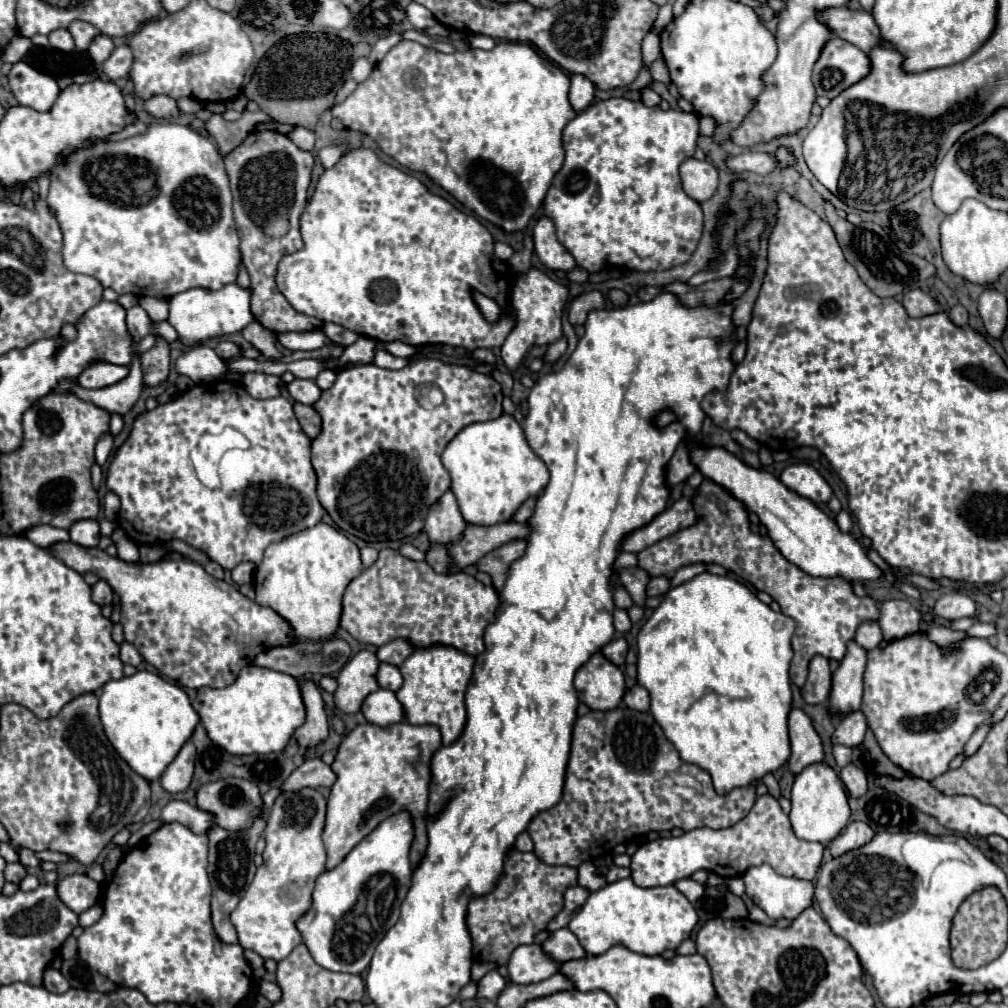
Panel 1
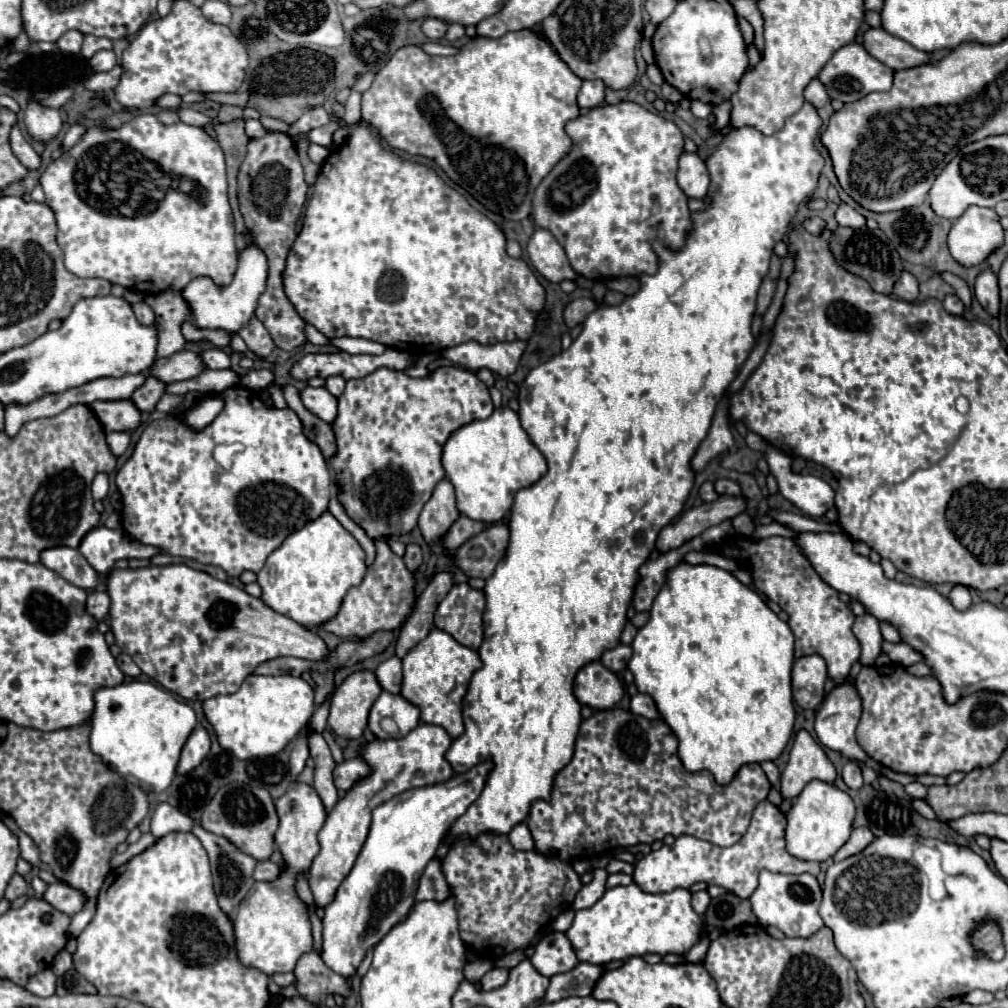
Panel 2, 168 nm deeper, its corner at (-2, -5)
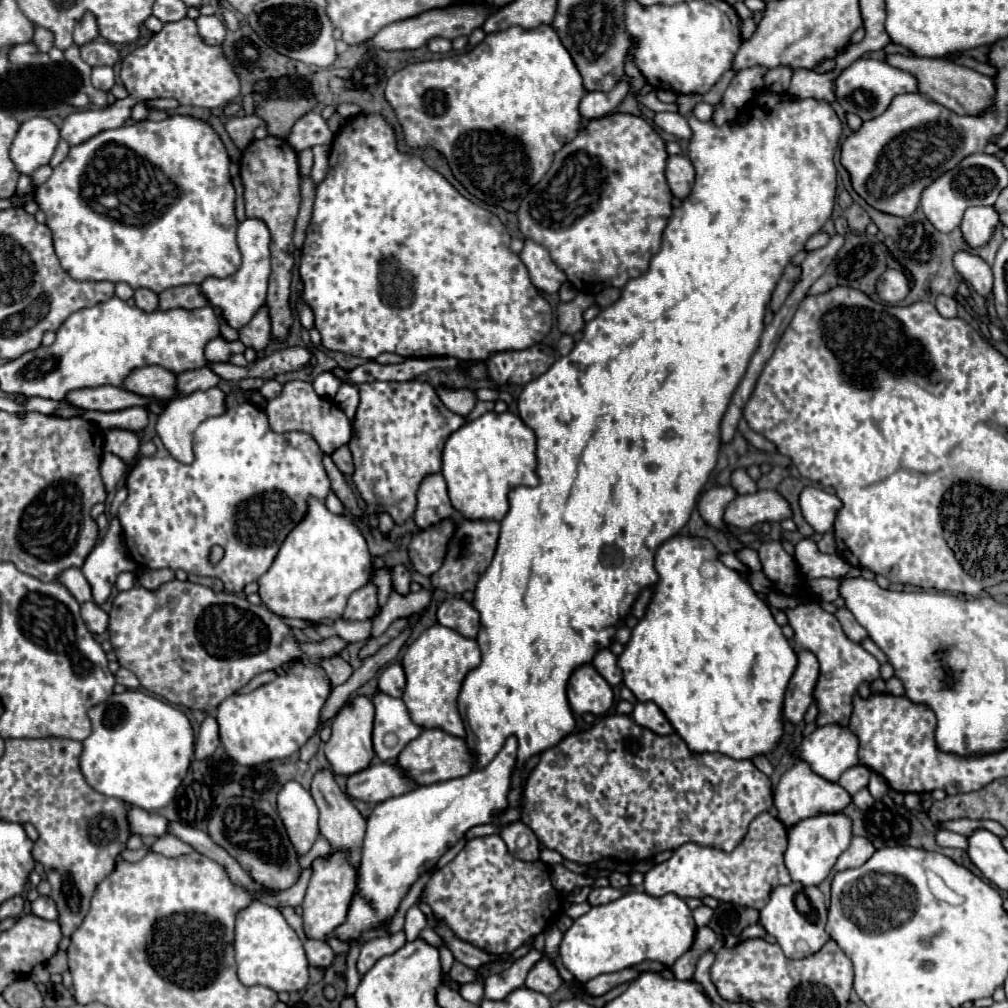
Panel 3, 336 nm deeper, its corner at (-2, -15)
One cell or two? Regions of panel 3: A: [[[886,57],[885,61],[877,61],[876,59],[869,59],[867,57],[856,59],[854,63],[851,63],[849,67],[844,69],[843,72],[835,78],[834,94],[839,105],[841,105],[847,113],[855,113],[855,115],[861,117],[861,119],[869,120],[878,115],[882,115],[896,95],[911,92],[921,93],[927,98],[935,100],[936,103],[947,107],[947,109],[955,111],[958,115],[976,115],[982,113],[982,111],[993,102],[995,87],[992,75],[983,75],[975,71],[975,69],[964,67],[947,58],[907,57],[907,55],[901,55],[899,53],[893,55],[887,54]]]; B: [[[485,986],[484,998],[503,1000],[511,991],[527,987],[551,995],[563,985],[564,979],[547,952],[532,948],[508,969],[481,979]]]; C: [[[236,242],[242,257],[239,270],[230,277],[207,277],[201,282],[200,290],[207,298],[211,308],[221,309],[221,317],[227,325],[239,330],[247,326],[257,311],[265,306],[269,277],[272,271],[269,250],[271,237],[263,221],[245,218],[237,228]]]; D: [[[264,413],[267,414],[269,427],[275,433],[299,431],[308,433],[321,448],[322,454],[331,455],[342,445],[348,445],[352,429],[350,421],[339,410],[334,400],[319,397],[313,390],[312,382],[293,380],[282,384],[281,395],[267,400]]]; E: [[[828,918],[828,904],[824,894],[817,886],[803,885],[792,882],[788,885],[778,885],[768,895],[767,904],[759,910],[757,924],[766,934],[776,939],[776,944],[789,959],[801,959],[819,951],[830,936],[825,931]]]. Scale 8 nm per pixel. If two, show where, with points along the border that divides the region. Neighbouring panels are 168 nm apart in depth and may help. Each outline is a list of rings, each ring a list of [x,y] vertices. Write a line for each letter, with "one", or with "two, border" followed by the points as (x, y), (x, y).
A: two, border (884, 61), (908, 72), (916, 81), (918, 91)
B: two, border (542, 952), (528, 971), (524, 986)
C: one
D: one
E: one

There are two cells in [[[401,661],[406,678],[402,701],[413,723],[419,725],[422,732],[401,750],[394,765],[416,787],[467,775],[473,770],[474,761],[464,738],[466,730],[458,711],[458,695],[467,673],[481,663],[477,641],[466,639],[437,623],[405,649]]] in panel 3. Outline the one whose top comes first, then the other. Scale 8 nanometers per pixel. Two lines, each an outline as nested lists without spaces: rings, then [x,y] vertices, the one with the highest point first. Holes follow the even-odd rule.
[[[435,624],[405,649],[401,664],[406,686],[402,701],[413,723],[422,729],[440,729],[448,735],[464,739],[466,730],[458,711],[458,695],[469,671],[481,663],[481,652],[474,639],[466,639],[441,624]]]
[[[422,729],[420,735],[401,750],[394,765],[416,787],[423,787],[427,784],[444,783],[444,781],[465,776],[473,770],[473,762],[465,738],[453,737],[440,729]]]

